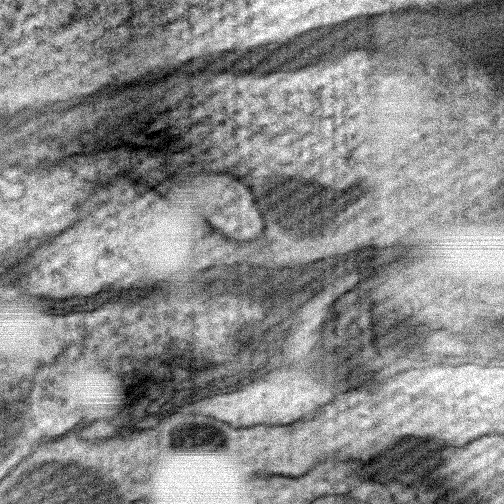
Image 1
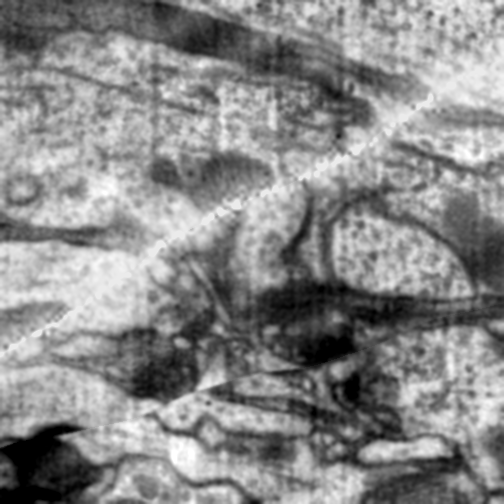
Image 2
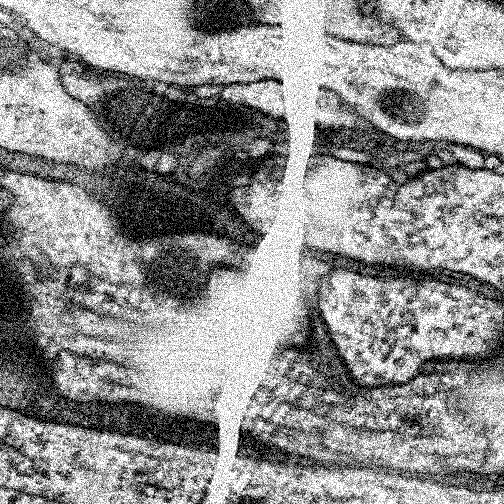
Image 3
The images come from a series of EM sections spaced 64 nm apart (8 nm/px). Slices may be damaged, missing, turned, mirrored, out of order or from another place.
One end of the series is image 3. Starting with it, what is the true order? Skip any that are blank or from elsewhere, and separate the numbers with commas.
3, 1, 2

